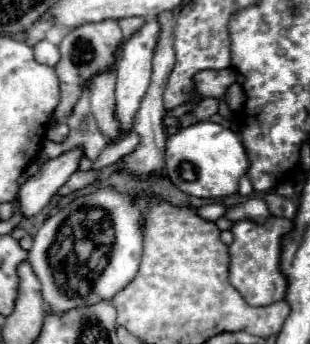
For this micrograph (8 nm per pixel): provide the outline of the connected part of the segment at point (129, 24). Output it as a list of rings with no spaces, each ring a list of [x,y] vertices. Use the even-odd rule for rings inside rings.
[[[136,17],[136,19],[120,19],[118,21],[118,25],[120,25],[120,29],[122,29],[122,43],[118,45],[118,51],[116,51],[116,61],[120,59],[120,51],[122,51],[122,45],[142,27],[146,23],[146,19],[144,17]]]

